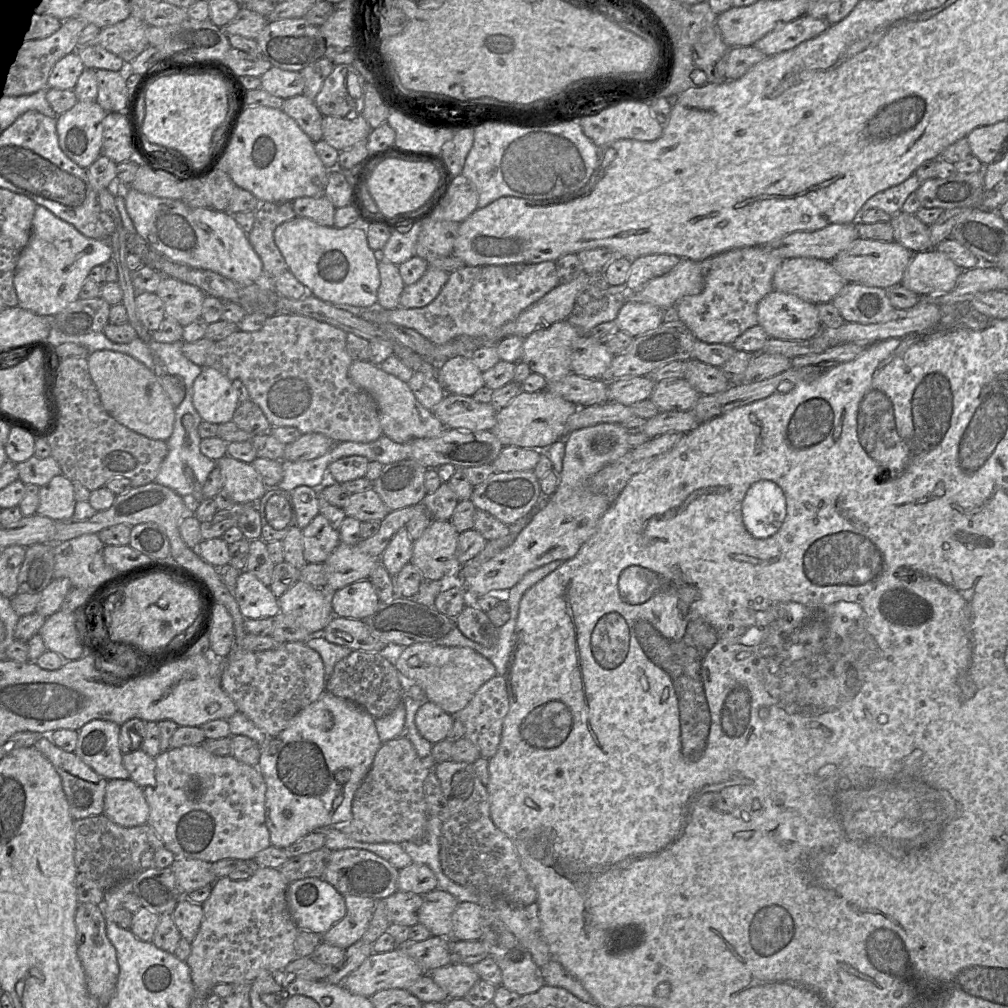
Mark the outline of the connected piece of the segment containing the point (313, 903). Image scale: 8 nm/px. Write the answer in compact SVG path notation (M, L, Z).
M305 878L290 883L288 906L300 930L321 937L346 914L344 896L322 878Z

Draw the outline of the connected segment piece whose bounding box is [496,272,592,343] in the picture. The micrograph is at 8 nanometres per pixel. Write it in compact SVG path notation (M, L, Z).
M582 272L567 283L559 283L541 299L522 311L515 319L496 330L496 342L516 335L525 338L536 329L565 320L575 310L578 292L589 282L590 275Z

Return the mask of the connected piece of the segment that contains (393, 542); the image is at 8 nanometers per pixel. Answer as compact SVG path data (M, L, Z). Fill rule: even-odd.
M405 527L399 529L390 540L379 558L379 563L391 576L396 576L410 562L413 542Z

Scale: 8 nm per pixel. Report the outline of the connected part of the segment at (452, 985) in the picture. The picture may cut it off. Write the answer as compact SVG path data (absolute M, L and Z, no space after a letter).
M449 964L429 973L448 998L463 998L480 980L472 965Z

